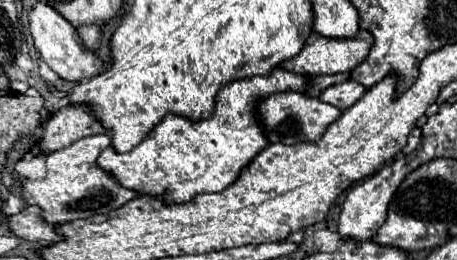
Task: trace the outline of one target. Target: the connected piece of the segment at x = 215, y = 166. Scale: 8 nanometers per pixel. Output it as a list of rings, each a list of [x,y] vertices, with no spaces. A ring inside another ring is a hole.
[[[275,68],[269,76],[235,80],[219,90],[211,118],[189,122],[183,116],[167,114],[131,152],[115,154],[113,148],[105,148],[97,158],[97,166],[123,188],[133,190],[137,196],[159,198],[165,206],[189,202],[203,192],[221,192],[231,186],[241,170],[267,146],[263,128],[255,118],[259,100],[275,92],[305,90],[305,78],[303,74]]]

